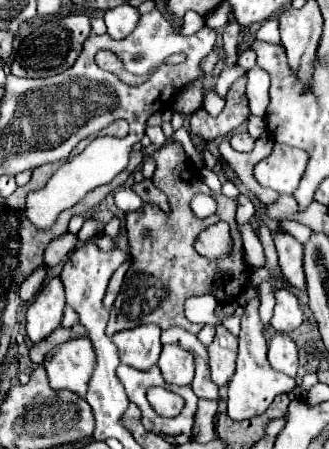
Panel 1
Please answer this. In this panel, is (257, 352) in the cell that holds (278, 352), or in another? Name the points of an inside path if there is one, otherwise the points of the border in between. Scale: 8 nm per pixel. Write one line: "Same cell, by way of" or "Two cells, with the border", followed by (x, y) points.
Two cells, with the border (268, 342), (267, 359), (269, 360), (269, 365), (275, 371), (278, 371), (279, 373), (282, 373), (286, 376), (289, 376), (292, 379), (295, 379)

